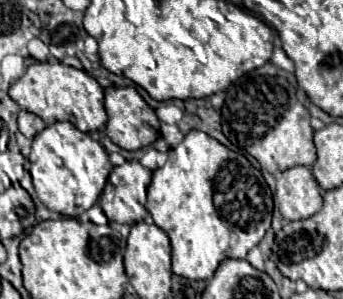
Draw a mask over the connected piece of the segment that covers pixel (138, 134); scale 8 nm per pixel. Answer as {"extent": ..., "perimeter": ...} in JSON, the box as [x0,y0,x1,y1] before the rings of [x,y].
{"extent":[105,87,161,151],"perimeter":[[[109,87],[109,89],[105,89],[105,109],[109,115],[107,135],[115,145],[119,145],[127,151],[137,151],[141,147],[155,143],[155,139],[159,137],[161,123],[159,123],[155,111],[143,101],[143,97],[137,93],[135,87]]]}

